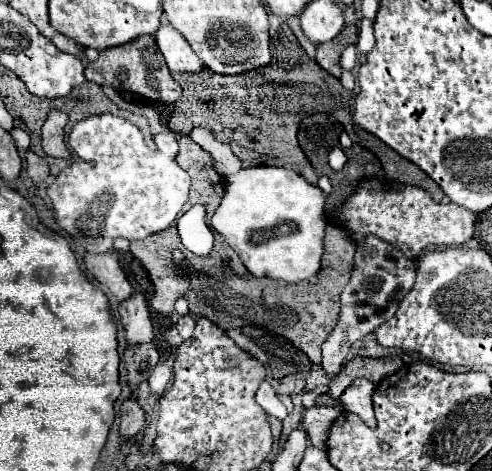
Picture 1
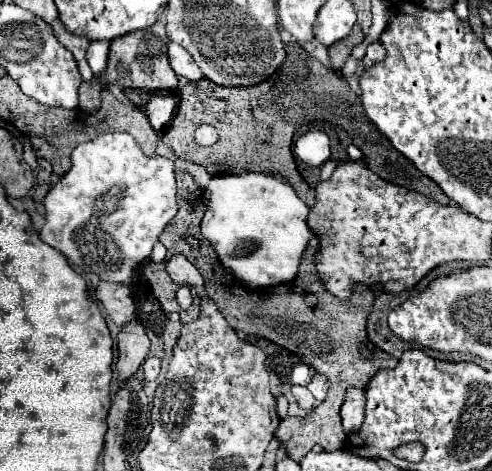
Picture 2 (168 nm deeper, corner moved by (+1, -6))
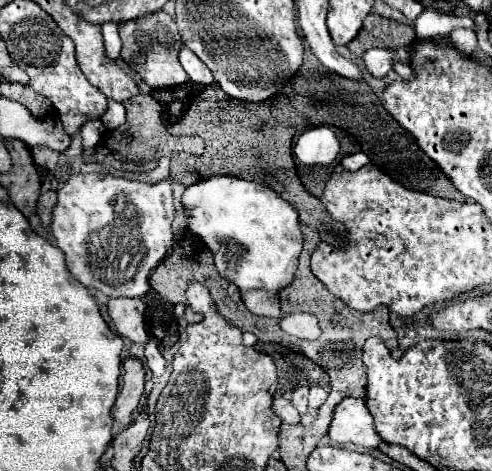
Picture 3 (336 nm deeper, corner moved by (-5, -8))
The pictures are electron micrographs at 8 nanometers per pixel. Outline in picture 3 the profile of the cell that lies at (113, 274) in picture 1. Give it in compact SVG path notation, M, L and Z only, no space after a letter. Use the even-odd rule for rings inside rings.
M109 298L109 318L115 330L135 344L147 342L145 304L139 298Z

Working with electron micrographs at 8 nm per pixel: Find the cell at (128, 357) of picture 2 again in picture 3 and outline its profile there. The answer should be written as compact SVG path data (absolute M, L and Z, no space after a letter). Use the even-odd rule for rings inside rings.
M127 358L123 374L123 386L119 390L119 396L113 406L113 418L119 422L119 428L127 428L133 420L133 412L139 406L139 400L143 396L143 382L145 382L145 368L137 358Z

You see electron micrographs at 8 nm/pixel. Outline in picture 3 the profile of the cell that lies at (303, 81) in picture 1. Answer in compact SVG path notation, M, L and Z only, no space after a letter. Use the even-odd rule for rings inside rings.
M309 48L305 50L303 66L291 78L291 82L275 98L269 98L261 104L229 98L217 84L207 86L191 102L183 118L177 120L175 126L169 126L169 132L173 136L203 138L205 150L201 156L193 156L187 152L173 154L169 176L173 182L191 186L197 180L209 178L211 174L235 176L235 168L239 168L239 178L259 180L261 184L267 184L271 190L283 196L287 202L291 202L299 212L301 224L327 224L331 222L329 212L323 208L323 202L319 198L311 196L303 188L291 156L293 136L305 132L311 126L337 126L361 138L363 152L369 156L369 160L409 190L459 202L465 200L465 196L451 184L451 180L447 180L441 168L431 162L431 158L423 156L413 136L409 138L409 132L389 116L379 96L365 82L353 82L327 70ZM239 132L243 132L243 136L239 136Z

